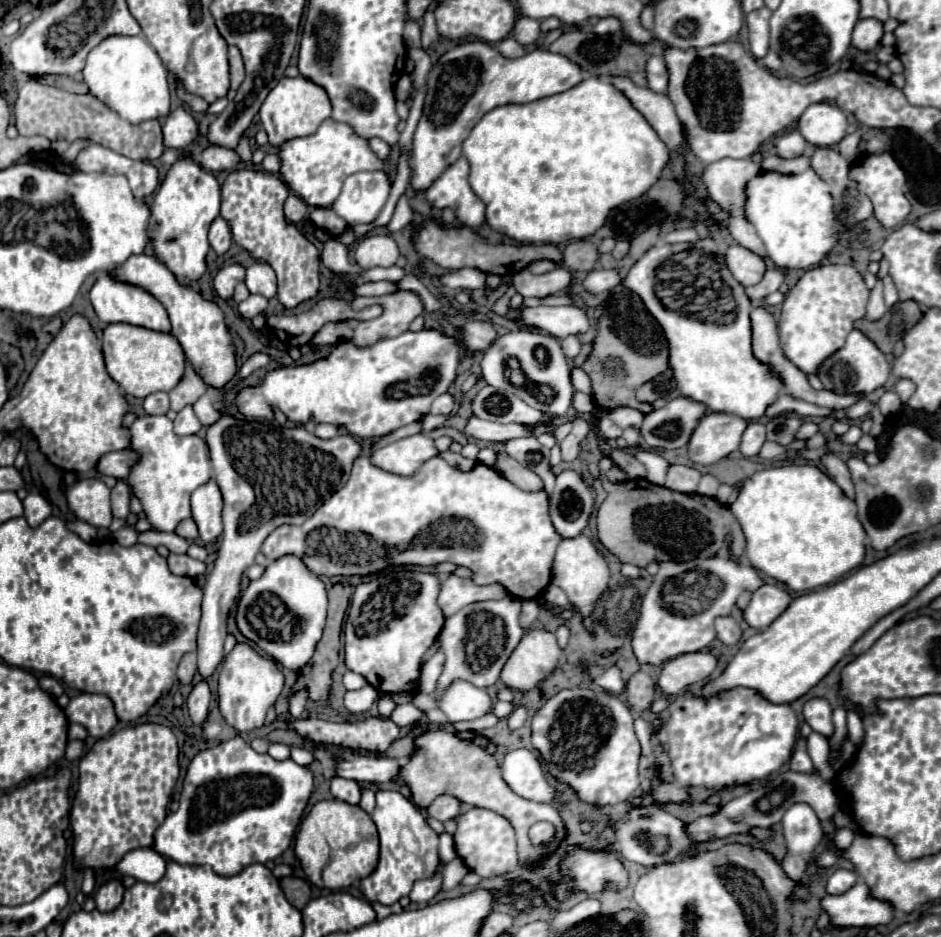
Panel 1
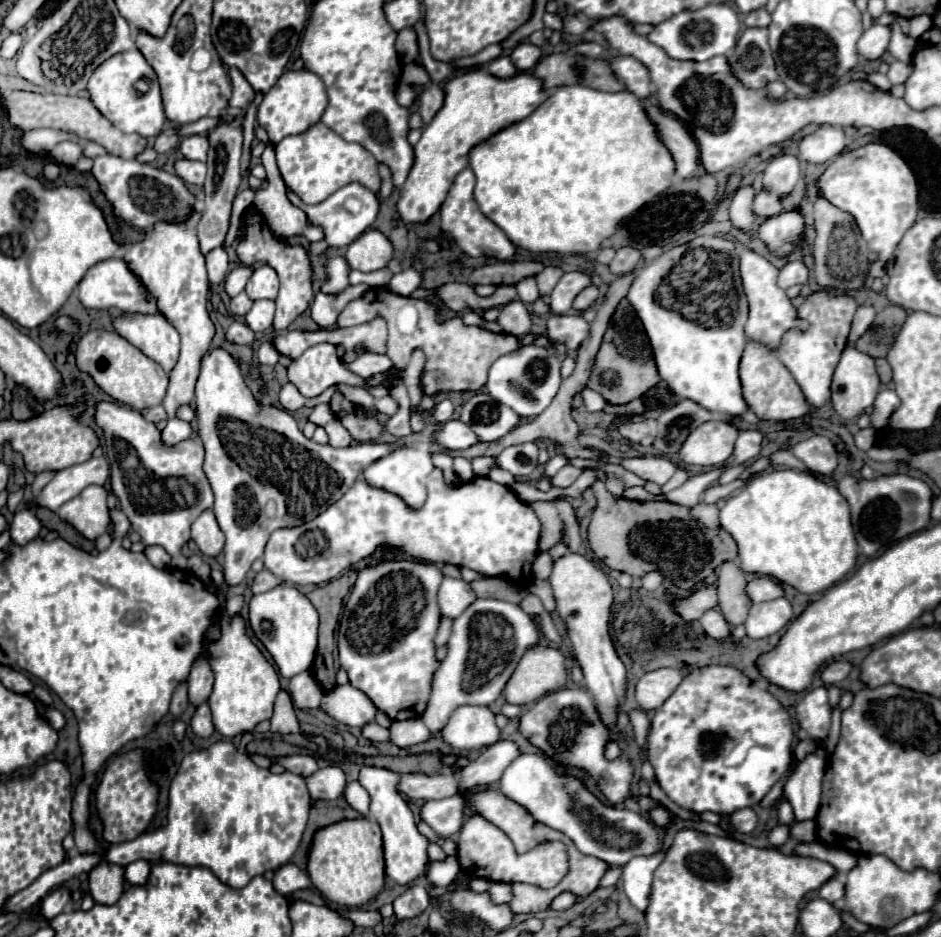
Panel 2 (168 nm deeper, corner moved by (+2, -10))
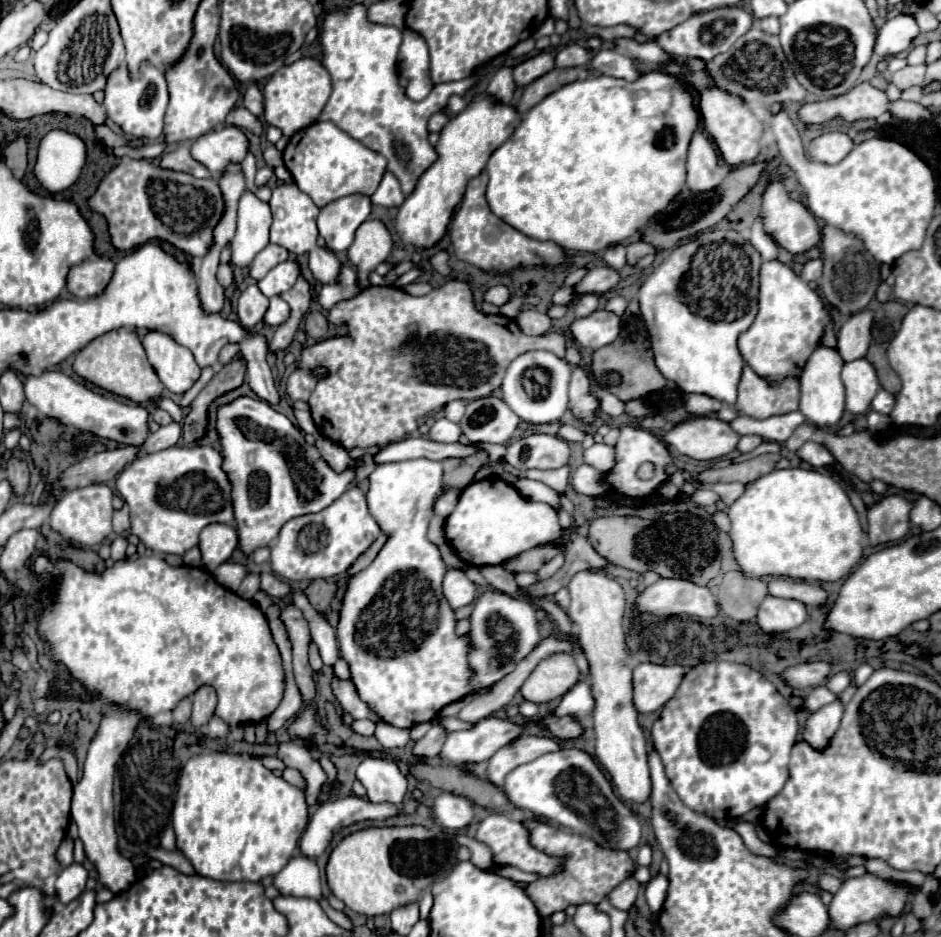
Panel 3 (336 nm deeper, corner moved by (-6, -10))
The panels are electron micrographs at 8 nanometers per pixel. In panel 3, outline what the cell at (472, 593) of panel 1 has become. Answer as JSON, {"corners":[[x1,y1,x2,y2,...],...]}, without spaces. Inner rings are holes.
{"corners":[[451,570,443,578,443,594,445,594,449,606,453,610,457,610,475,600,477,586,461,570]]}

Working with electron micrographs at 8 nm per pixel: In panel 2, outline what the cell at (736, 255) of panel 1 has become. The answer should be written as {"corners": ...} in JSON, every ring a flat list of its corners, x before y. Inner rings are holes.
{"corners":[[745,250,739,258,739,274,741,274,745,296,749,300,749,320,745,326,745,334,749,340,759,340,775,350,775,346,779,344,779,340,787,328,795,328,795,326,807,328,807,324,803,324,803,320,799,320,795,316,795,306,787,298,785,290,781,290,777,286,779,270,767,258,763,258,761,254,757,254,753,250]]}

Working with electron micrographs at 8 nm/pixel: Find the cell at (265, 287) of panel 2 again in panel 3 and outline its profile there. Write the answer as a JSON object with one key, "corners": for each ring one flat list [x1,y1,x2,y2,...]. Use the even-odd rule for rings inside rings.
{"corners":[[285,260,281,264,277,264,273,270,269,270,269,274,259,280,259,288,265,296,277,296,281,292,287,292,299,278,301,274,301,266,297,260]]}

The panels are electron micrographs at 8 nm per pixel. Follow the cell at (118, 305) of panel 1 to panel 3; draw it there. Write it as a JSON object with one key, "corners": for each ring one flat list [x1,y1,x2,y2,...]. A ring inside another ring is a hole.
{"corners":[[149,332,143,338,147,358,171,394,185,394,201,374,193,354,161,332]]}

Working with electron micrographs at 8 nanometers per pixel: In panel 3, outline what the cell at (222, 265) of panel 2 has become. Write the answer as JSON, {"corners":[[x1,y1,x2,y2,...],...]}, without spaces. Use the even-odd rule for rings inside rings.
{"corners":[[221,264,219,270,217,270,217,282,227,288,233,284,233,270,231,270,231,264]]}

